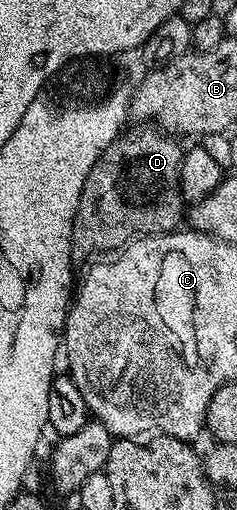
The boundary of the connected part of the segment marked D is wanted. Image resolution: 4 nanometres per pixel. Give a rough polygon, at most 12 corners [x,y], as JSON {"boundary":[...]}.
{"boundary":[[131,128],[80,191],[75,262],[183,224],[183,146]]}

